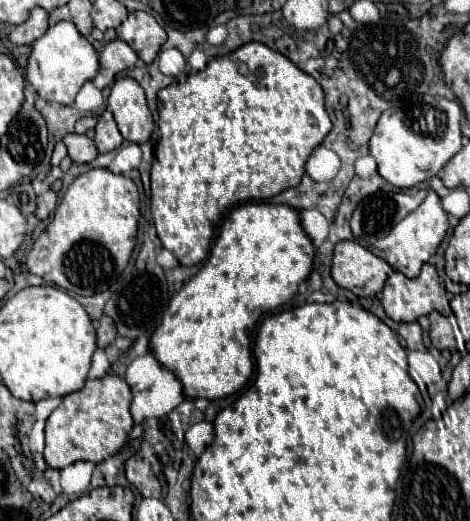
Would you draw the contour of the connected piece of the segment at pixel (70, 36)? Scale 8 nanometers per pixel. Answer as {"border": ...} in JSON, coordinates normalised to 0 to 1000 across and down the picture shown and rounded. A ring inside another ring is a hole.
{"border":[[[123,42],[68,84],[68,104],[55,131],[55,150],[85,188],[119,200],[153,200],[179,157],[209,138],[209,104],[196,84],[162,58],[153,42]]]}

